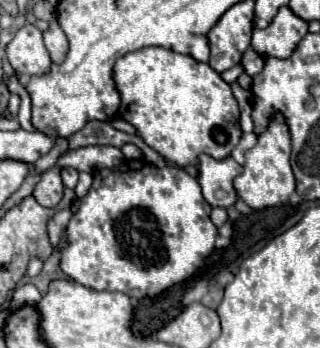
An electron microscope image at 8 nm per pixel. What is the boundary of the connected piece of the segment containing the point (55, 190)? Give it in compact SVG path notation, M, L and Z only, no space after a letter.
M58 164L42 174L40 182L34 188L34 198L46 208L54 208L62 200L62 178Z

